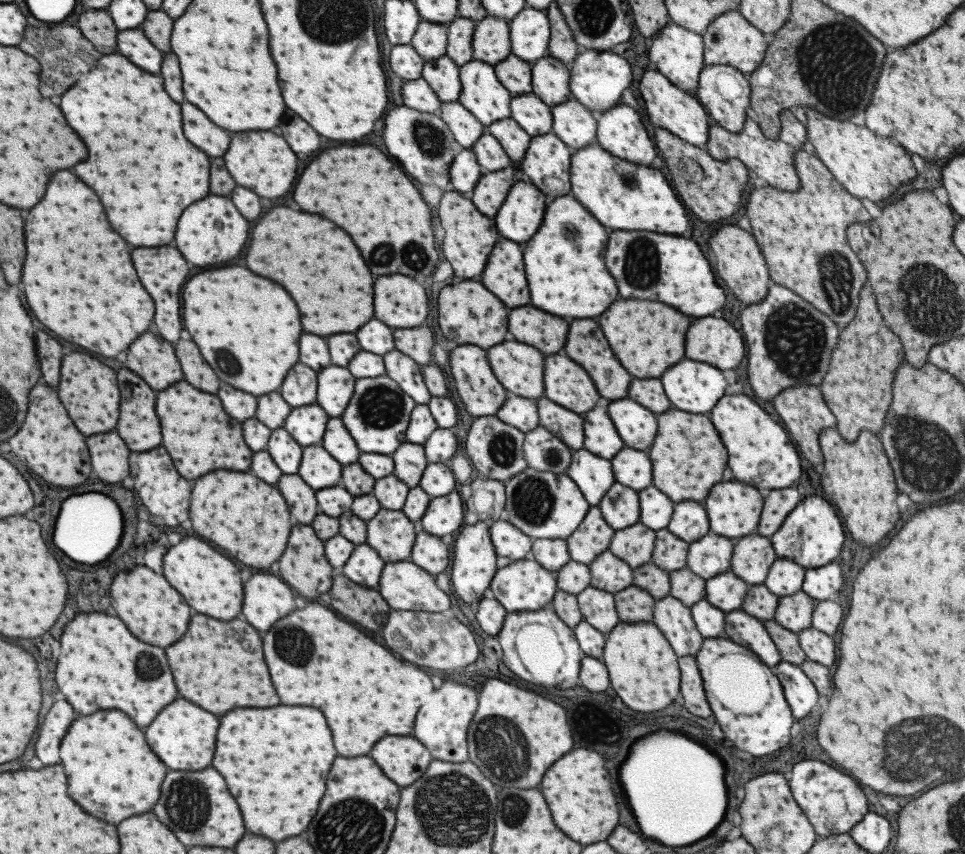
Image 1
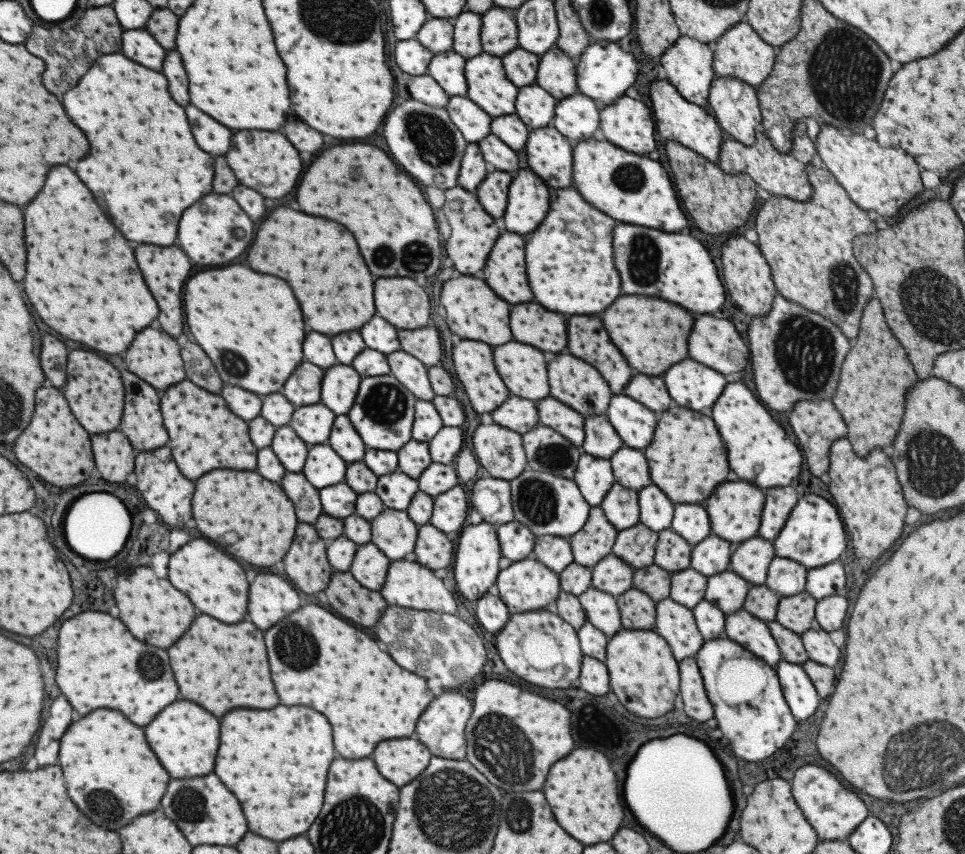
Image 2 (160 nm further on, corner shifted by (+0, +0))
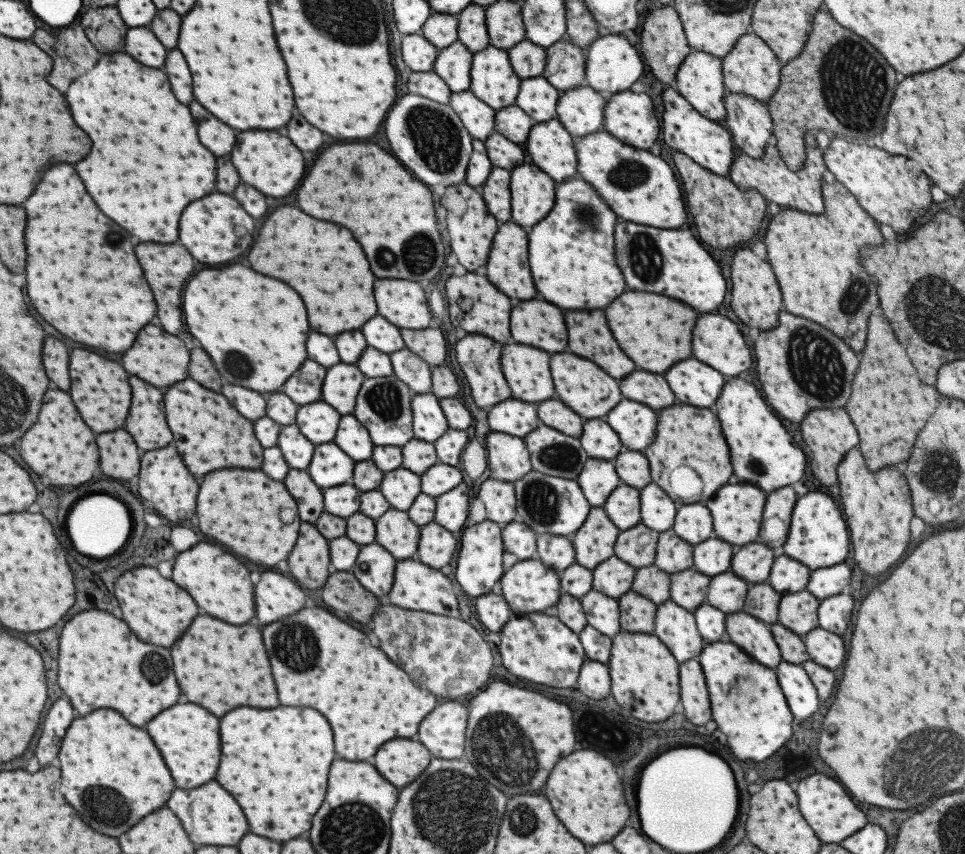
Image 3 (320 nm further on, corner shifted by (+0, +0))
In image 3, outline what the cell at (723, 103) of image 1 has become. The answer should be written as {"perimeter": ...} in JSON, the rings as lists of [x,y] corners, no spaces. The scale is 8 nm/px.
{"perimeter":[[[725,90],[722,98],[725,118],[721,124],[728,130],[736,151],[742,152],[751,158],[761,158],[767,143],[772,144],[772,118],[768,108],[763,102],[759,102],[750,96],[741,93],[733,93]]]}

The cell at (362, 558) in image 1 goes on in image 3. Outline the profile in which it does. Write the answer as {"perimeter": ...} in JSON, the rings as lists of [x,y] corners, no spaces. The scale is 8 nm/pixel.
{"perimeter":[[[375,542],[360,545],[350,573],[359,584],[384,601],[394,579],[396,560]]]}

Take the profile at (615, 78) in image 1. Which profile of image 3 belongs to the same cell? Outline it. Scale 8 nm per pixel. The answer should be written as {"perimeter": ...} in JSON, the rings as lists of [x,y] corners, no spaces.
{"perimeter":[[[619,33],[604,34],[593,40],[585,49],[585,80],[597,92],[620,93],[627,90],[641,76],[643,63],[639,53],[629,44],[629,40]]]}

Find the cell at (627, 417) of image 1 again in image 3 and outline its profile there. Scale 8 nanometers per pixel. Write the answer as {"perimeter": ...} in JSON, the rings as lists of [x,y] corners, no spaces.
{"perimeter":[[[621,400],[609,410],[605,422],[619,436],[626,451],[643,450],[655,438],[655,412],[639,402]]]}

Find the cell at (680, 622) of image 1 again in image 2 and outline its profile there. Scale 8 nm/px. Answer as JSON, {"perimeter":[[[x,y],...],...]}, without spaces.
{"perimeter":[[[667,597],[657,602],[655,612],[654,631],[669,644],[673,658],[681,662],[687,656],[693,657],[705,640],[697,630],[691,610]]]}

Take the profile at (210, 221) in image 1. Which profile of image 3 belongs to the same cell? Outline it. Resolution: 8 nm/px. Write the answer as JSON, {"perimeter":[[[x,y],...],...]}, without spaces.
{"perimeter":[[[209,194],[191,202],[179,218],[179,242],[187,248],[187,252],[203,262],[203,264],[219,264],[233,260],[241,252],[245,252],[255,234],[255,224],[249,214],[241,210],[241,206],[227,194]]]}

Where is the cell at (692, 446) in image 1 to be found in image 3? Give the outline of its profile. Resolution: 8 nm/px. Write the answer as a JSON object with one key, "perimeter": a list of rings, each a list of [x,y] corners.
{"perimeter":[[[669,406],[659,412],[657,416],[657,432],[653,444],[645,450],[645,458],[649,464],[651,480],[663,490],[676,503],[675,496],[671,494],[669,486],[669,472],[679,466],[689,466],[695,470],[695,474],[703,480],[703,492],[701,498],[709,498],[715,494],[731,476],[731,466],[729,466],[729,448],[721,436],[719,422],[713,412],[705,408],[693,408],[693,406]]]}

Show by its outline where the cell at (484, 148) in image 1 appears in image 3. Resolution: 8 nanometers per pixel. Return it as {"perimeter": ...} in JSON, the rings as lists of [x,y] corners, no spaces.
{"perimeter":[[[493,132],[482,141],[486,148],[486,155],[493,167],[510,171],[525,162],[523,160],[525,151],[520,145],[511,142],[499,133]]]}

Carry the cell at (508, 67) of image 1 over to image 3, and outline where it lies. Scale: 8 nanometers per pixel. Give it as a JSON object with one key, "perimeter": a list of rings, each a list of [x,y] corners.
{"perimeter":[[[524,39],[508,51],[508,59],[513,72],[523,80],[539,76],[545,66],[545,49],[535,46],[533,42]]]}

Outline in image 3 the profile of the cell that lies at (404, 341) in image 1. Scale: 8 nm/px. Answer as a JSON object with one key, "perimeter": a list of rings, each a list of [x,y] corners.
{"perimeter":[[[437,328],[421,330],[401,329],[404,347],[416,354],[431,367],[443,364],[445,360],[445,340]]]}

